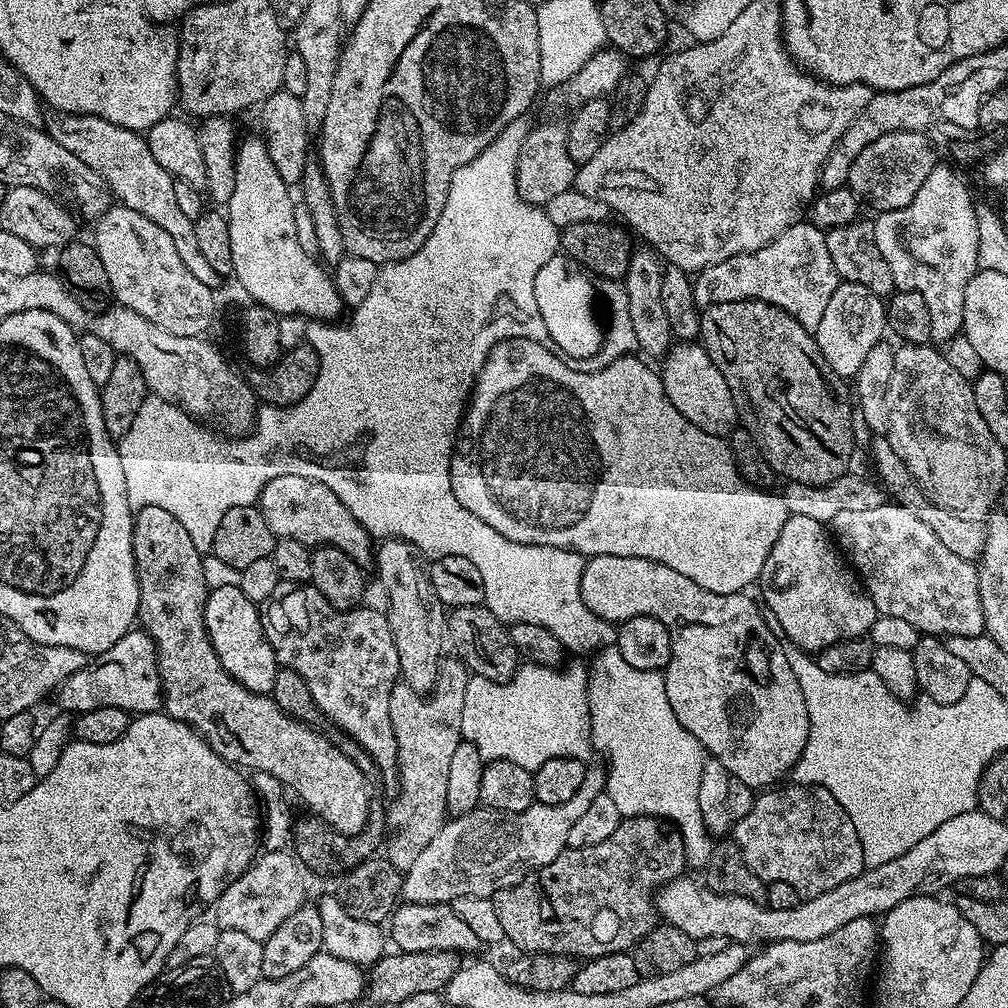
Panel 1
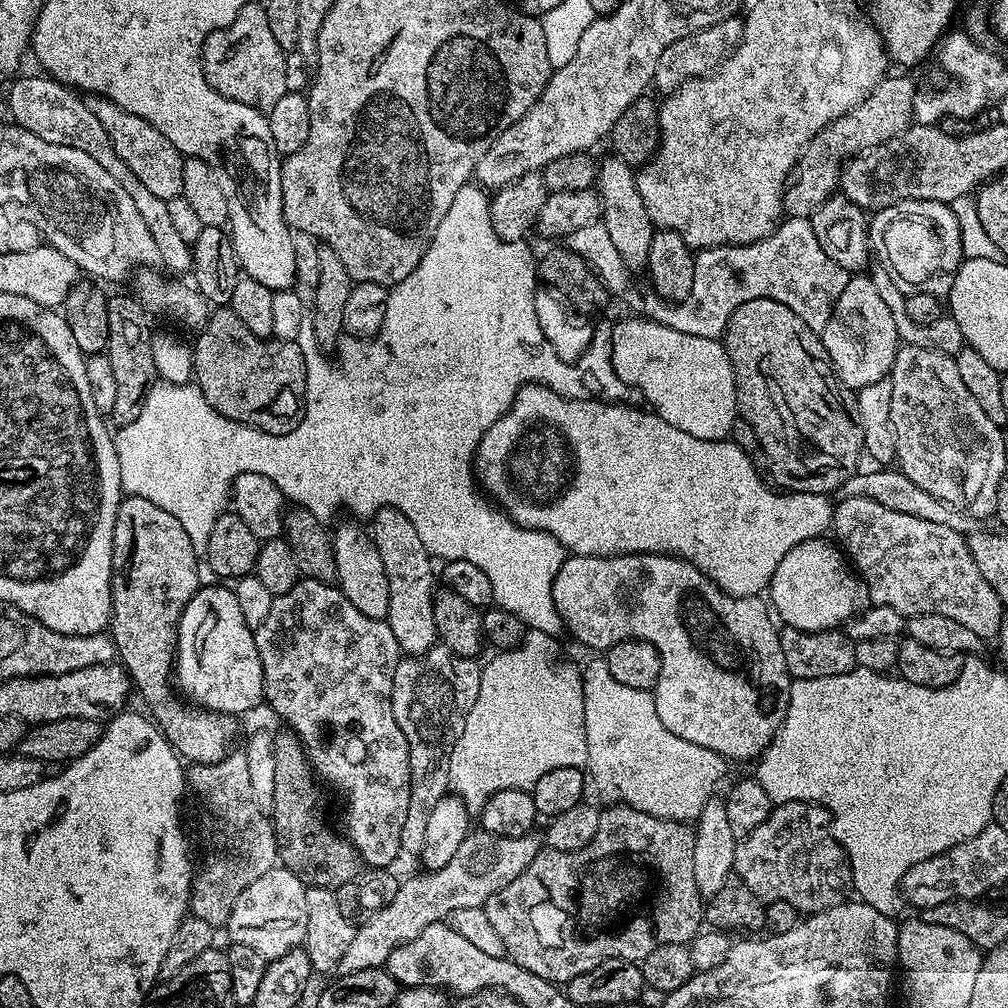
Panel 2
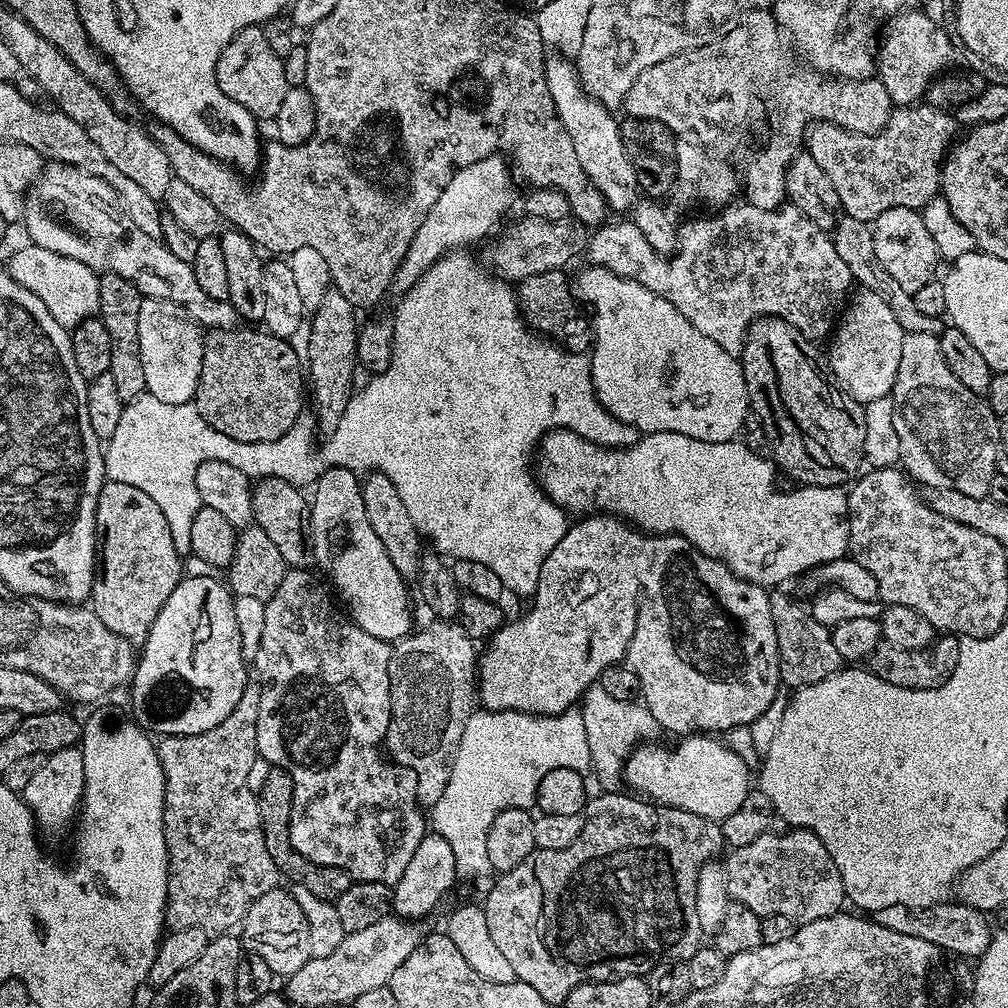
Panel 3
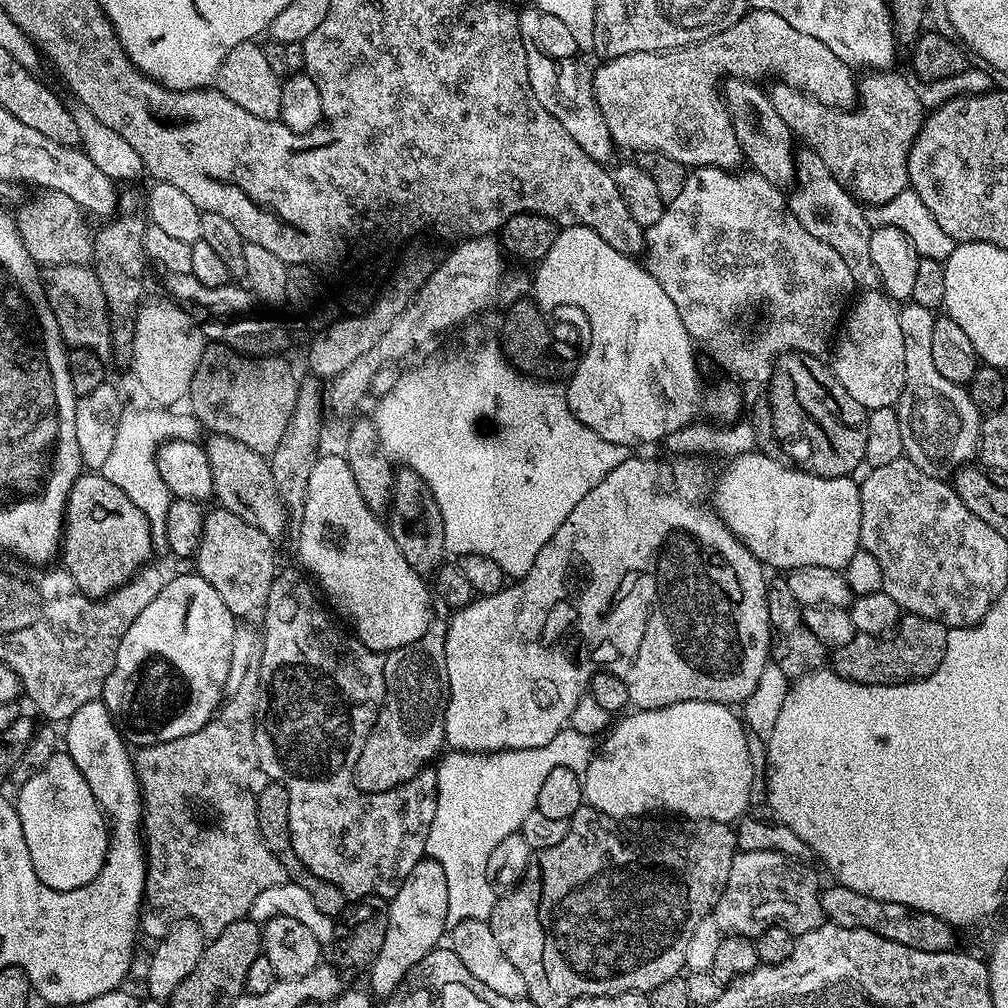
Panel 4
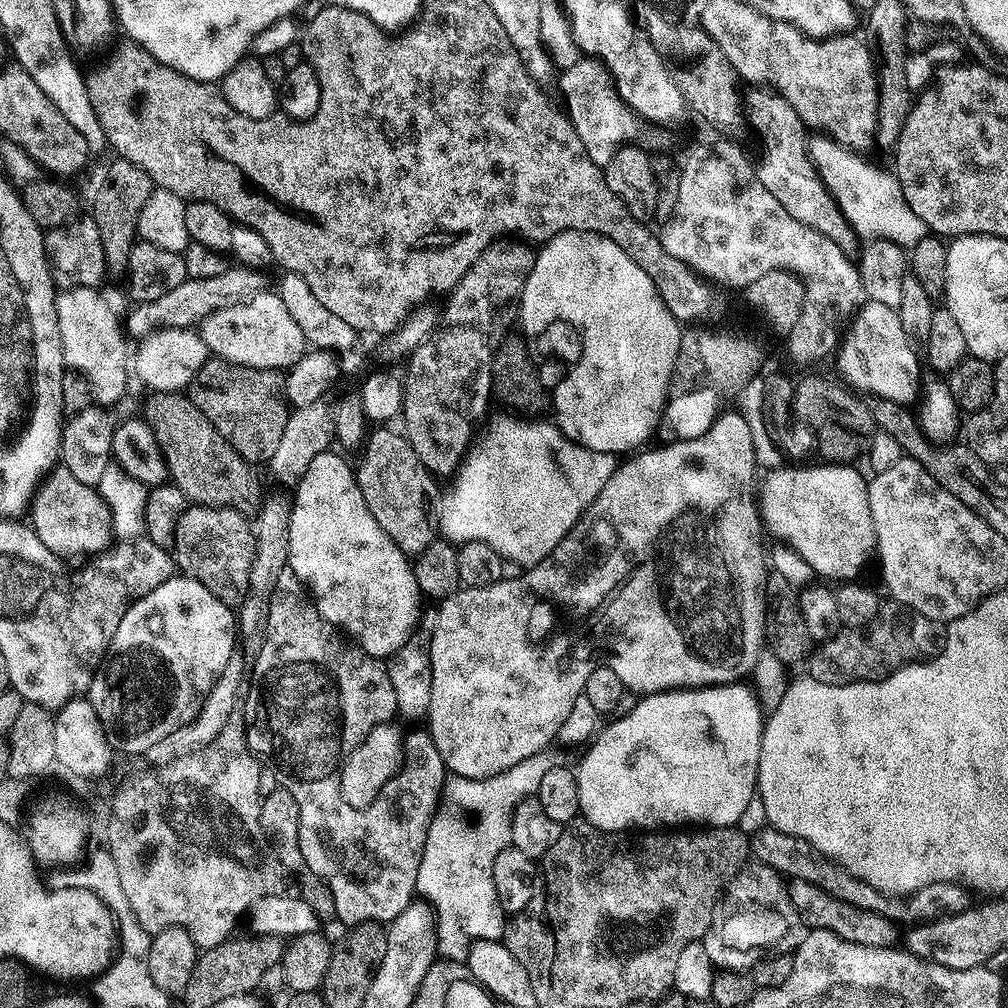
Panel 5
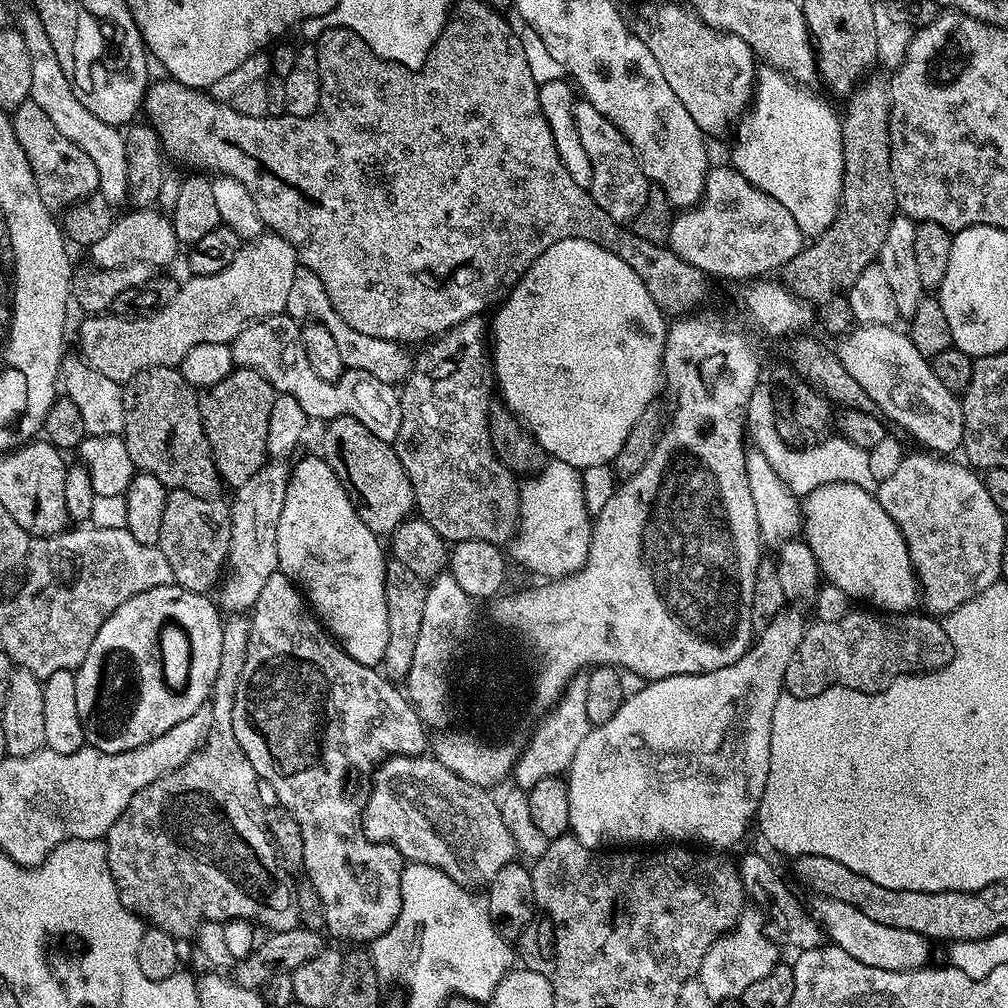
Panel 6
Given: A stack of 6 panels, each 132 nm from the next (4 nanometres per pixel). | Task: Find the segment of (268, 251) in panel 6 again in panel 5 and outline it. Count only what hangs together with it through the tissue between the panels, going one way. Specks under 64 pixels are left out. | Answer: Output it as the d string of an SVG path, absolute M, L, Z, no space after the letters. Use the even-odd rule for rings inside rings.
M229 266L222 274L218 274L218 278L184 280L182 286L174 286L174 290L162 294L156 300L137 303L136 309L128 316L128 324L126 320L127 335L143 338L165 326L195 329L224 305L246 300L249 296L261 291L265 287L263 274L263 271L255 267Z

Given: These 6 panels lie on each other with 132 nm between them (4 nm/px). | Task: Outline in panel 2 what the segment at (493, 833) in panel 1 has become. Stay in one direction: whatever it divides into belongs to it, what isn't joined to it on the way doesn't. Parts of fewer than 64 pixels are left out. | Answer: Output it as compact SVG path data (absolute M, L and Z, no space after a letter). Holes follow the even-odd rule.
M472 830L462 842L462 846L458 846L454 858L450 858L450 862L446 862L446 866L425 871L423 873L425 876L412 876L409 880L401 879L400 888L389 904L368 917L356 928L354 940L346 948L344 956L341 958L338 967L339 975L354 974L358 970L383 968L387 965L392 951L399 944L410 942L410 938L418 938L418 934L422 934L422 930L426 930L428 924L447 921L451 912L466 910L466 906L483 908L484 903L495 892L502 890L502 886L510 886L510 882L514 882L514 878L518 878L518 874L522 874L522 870L526 870L526 866L530 866L530 862L534 862L534 858L542 850L541 841L539 844L534 837L535 835L532 834L527 836L495 836L492 832Z

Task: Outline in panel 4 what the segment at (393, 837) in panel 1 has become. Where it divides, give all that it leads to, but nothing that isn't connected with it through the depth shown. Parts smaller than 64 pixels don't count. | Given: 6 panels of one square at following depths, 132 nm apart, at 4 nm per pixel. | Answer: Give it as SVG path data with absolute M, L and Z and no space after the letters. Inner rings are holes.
M433 619L426 634L422 634L418 642L410 642L384 656L384 704L376 715L368 737L364 739L362 754L358 754L358 762L352 775L352 781L356 783L359 791L365 794L379 794L407 785L419 777L416 775L428 763L431 765L441 755L440 747L443 749L446 744L445 627L443 619Z

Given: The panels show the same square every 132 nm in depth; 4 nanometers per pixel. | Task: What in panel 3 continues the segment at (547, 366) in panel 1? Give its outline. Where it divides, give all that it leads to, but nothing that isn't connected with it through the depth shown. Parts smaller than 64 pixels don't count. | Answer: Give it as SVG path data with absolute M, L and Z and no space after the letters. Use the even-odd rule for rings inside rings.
M555 428L547 432L540 439L538 451L534 456L534 475L540 489L569 514L604 514L608 513L627 520L629 524L637 527L642 532L657 536L684 536L702 554L722 562L738 578L749 580L752 584L758 584L765 590L784 586L787 580L800 576L803 572L811 573L826 562L843 560L849 555L848 539L850 538L850 522L848 521L848 494L843 487L813 488L811 486L793 487L793 492L779 492L776 489L777 473L772 473L773 465L767 459L754 454L748 445L739 439L727 440L726 442L702 442L694 438L686 438L686 434L674 434L673 432L649 432L641 435L638 442L634 442L628 448L602 448L599 444L590 442L586 438L572 432L569 428Z

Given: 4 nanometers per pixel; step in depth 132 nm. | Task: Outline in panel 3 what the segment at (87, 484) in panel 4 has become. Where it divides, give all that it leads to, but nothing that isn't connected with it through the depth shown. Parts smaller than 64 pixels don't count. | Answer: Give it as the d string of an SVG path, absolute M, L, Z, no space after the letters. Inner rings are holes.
M108 480L98 494L96 530L100 533L100 553L96 576L92 579L90 607L92 613L114 634L126 638L133 646L143 645L148 631L154 626L158 610L174 594L174 586L182 579L182 558L174 550L174 538L170 538L170 526L166 526L166 514L158 510L154 498L138 490L138 486L126 486L126 482Z

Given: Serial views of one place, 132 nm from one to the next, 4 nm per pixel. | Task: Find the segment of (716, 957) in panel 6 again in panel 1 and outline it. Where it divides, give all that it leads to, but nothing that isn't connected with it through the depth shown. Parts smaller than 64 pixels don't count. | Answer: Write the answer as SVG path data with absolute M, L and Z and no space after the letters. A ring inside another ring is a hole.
M788 782L783 786L772 786L761 791L754 806L750 806L750 814L733 823L730 836L742 850L746 866L750 866L750 870L754 870L760 880L768 884L787 882L794 886L794 890L798 890L801 898L826 894L826 890L834 890L842 886L842 882L858 878L858 874L866 867L862 842L858 838L858 830L854 830L854 822L850 822L850 814L842 810L838 798L834 798L830 790L813 784Z

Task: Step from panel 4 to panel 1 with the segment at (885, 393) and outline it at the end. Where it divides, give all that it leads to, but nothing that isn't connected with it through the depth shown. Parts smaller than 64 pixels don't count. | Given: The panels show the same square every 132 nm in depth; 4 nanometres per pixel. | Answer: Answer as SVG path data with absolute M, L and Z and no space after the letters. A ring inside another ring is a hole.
M841 282L834 290L834 298L826 305L814 335L828 365L842 377L855 378L862 362L866 362L866 354L885 339L887 328L888 314L882 297L866 290L866 286Z

